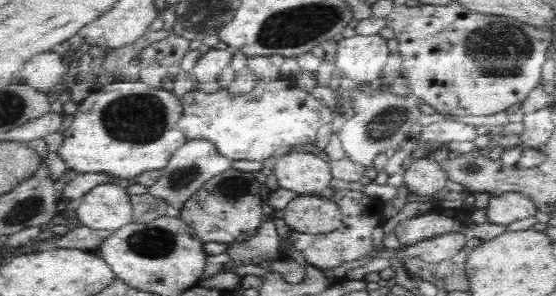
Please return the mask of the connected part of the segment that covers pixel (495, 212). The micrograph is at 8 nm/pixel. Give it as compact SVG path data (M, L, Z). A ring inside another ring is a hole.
M516 192L491 196L485 208L487 222L502 226L533 217L536 212L535 204L527 196Z

